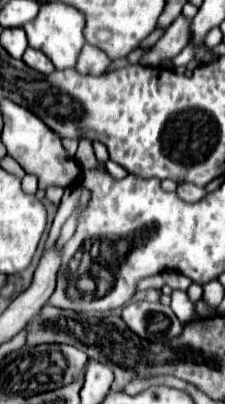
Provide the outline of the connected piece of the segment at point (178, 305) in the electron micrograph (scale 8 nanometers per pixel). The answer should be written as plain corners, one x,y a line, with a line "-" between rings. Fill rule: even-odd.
172,292
172,310
180,322
190,322
190,318
200,318
194,304
188,300
186,292

